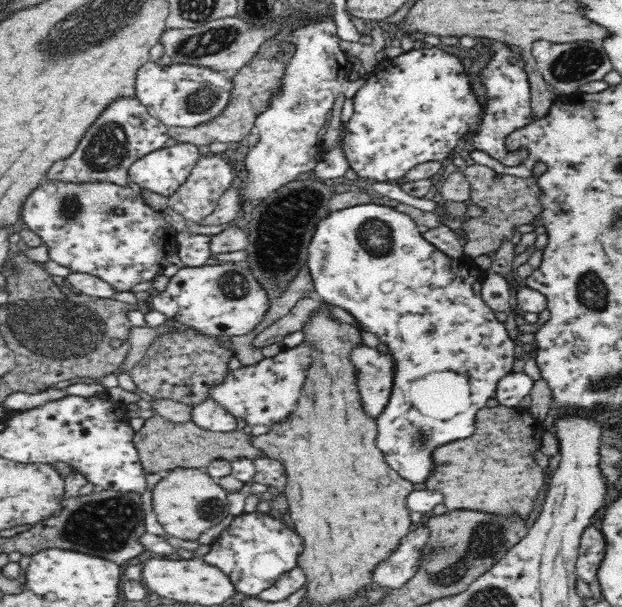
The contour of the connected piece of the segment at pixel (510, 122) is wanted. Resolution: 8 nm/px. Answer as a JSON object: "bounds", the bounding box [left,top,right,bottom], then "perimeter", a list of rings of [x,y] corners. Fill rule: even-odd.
{"bounds":[469,36,533,166],"perimeter":[[[476,36],[486,48],[490,48],[492,58],[486,64],[486,68],[479,72],[480,80],[484,84],[486,94],[486,106],[483,107],[483,116],[480,118],[478,130],[469,137],[475,149],[489,154],[492,158],[499,160],[505,166],[518,166],[528,158],[528,150],[520,148],[514,152],[508,152],[506,148],[507,136],[523,129],[533,121],[531,113],[531,87],[528,73],[524,70],[522,55],[512,52],[508,44],[498,42],[491,38]]]}

